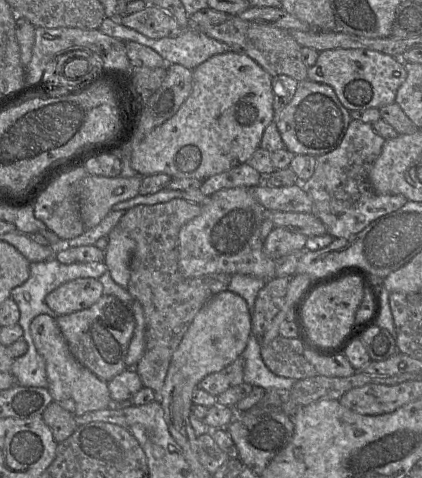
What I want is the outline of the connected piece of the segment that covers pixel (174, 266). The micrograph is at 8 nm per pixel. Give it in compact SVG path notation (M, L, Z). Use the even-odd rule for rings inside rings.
M176 198L165 203L127 209L118 224L136 243L127 290L141 304L145 317L145 352L134 370L143 386L157 395L164 386L173 353L195 316L210 298L228 290L232 278L227 273L186 277L179 270L179 232L200 213L201 205Z

